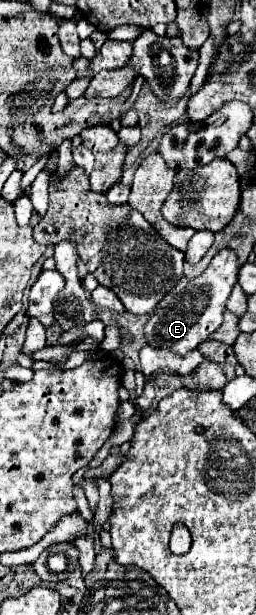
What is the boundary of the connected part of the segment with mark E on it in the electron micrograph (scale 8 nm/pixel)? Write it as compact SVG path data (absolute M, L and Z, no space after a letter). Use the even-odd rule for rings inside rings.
M222 248L208 268L194 280L188 282L186 290L174 298L174 302L166 308L158 308L144 326L144 336L148 346L160 350L172 350L178 356L188 354L190 350L198 348L212 332L218 330L222 324L222 316L226 310L226 302L230 292L238 280L238 262L236 254L228 248Z

